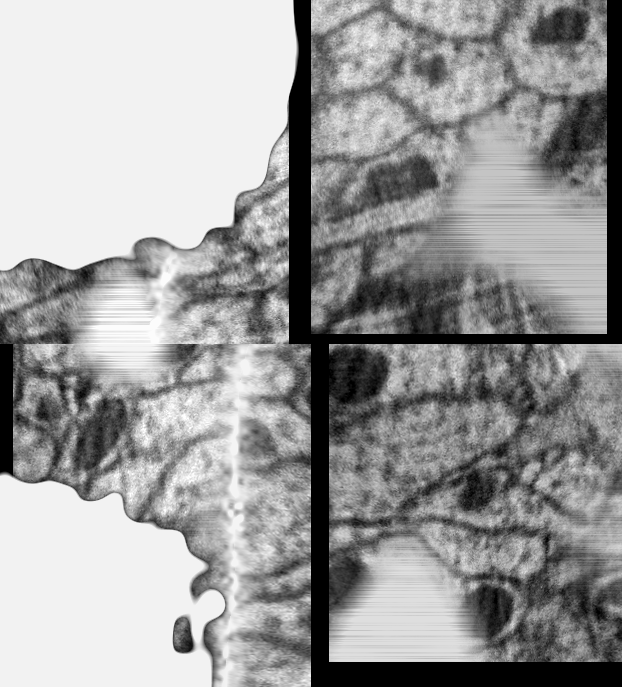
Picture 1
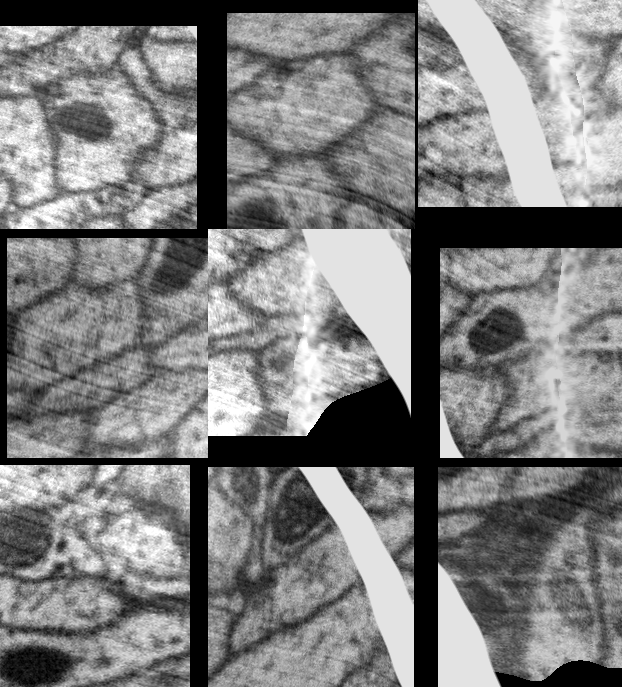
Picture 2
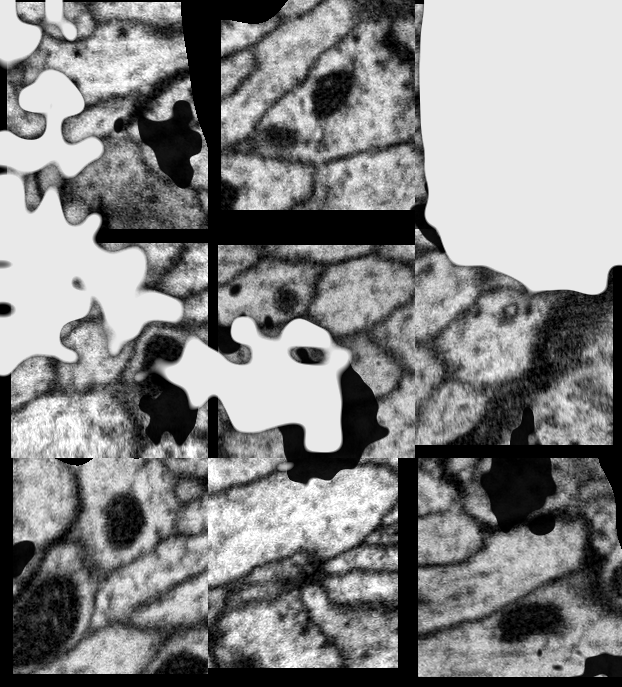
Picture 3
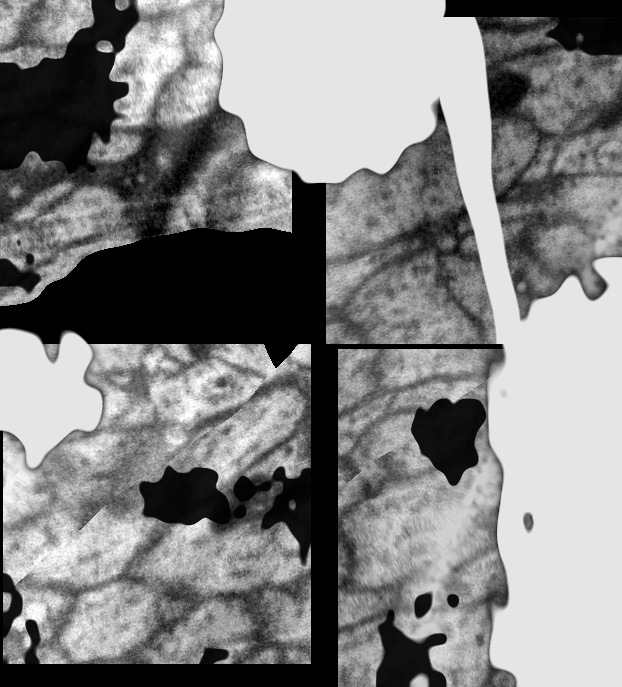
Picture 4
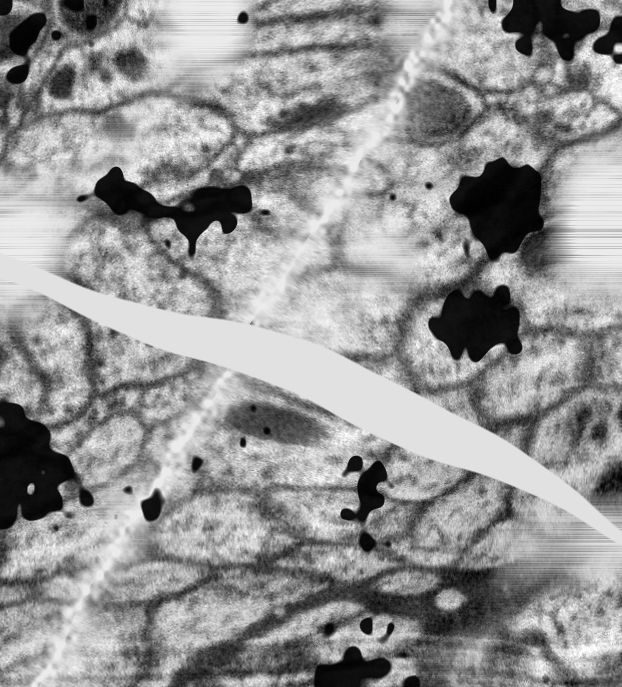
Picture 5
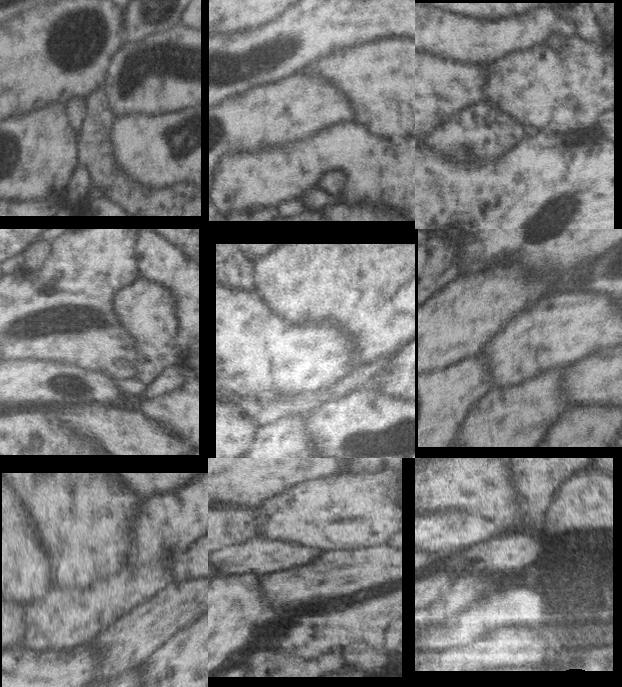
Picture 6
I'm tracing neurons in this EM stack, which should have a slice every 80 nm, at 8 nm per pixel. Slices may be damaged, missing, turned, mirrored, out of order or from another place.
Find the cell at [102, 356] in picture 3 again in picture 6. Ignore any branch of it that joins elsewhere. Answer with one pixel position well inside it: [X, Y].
[221, 433]

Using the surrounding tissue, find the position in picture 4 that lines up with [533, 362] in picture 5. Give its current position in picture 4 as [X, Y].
[229, 623]

